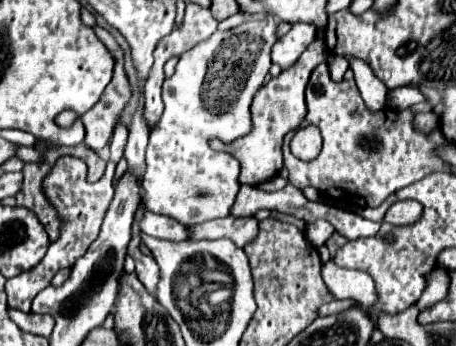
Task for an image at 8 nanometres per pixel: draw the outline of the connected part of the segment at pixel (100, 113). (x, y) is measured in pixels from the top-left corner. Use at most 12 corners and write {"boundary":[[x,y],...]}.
{"boundary":[[105,28],[99,40],[115,56],[113,80],[83,116],[85,144],[101,150],[131,98],[123,48]]}

